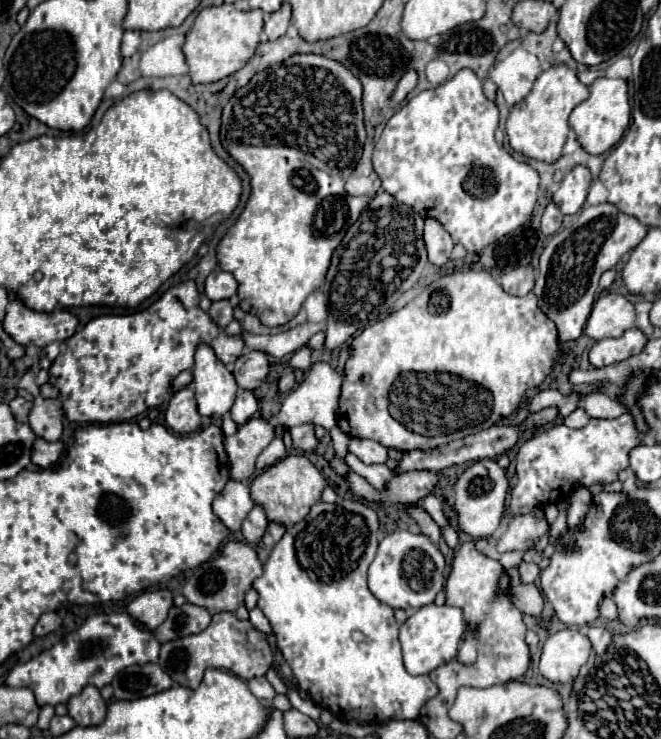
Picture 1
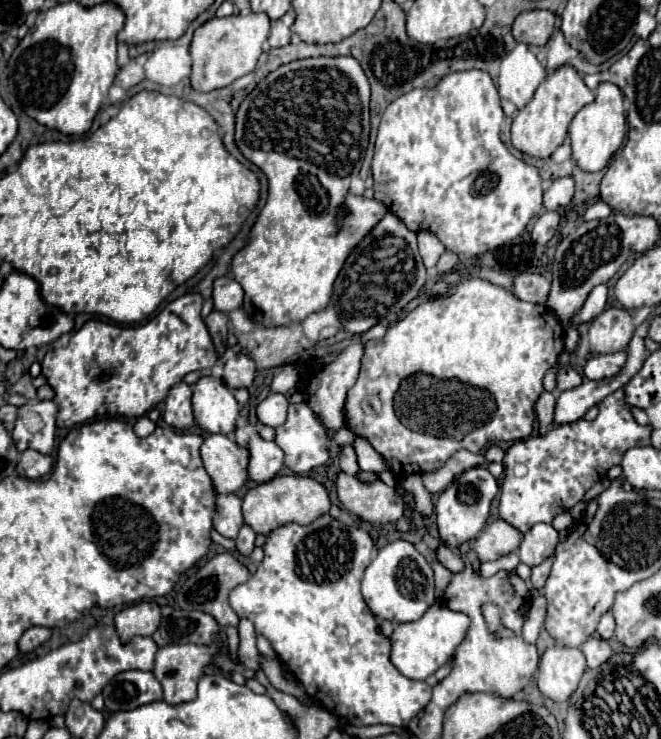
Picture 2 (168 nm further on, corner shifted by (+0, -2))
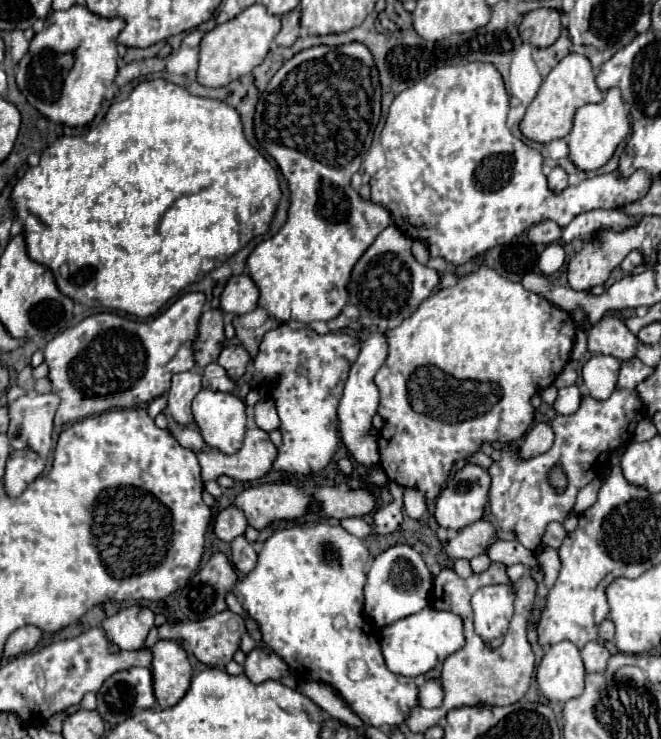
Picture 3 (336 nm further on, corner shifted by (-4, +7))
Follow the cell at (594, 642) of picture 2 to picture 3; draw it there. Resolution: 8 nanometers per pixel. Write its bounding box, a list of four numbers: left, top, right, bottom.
[582,641,610,673]

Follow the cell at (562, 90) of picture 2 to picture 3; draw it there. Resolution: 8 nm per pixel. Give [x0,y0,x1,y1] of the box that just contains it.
[520,53,604,143]

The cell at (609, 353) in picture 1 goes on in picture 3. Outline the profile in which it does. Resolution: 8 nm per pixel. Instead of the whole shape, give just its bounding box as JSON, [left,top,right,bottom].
[582,355,620,399]

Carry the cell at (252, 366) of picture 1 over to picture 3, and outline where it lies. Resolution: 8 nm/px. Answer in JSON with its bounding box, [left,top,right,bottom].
[218,345,252,379]

